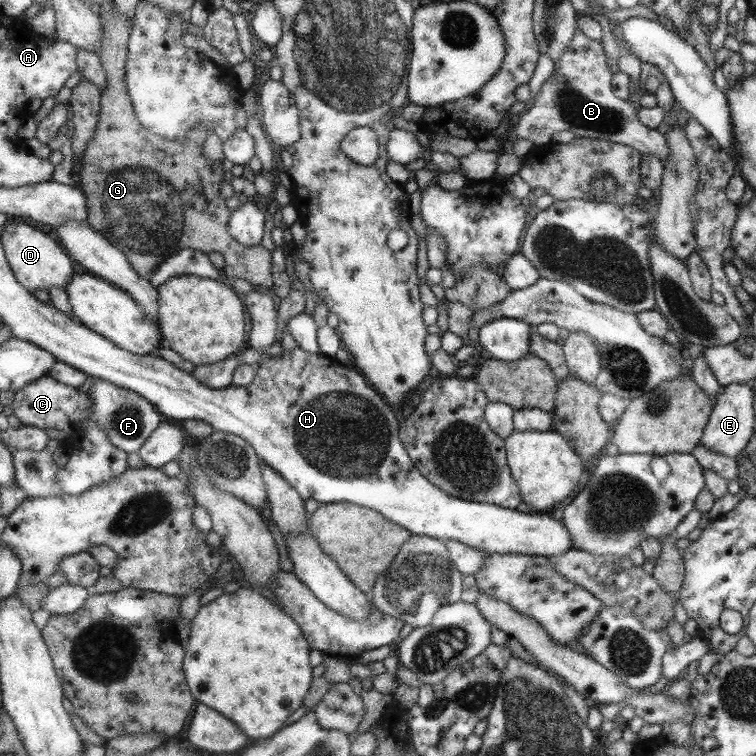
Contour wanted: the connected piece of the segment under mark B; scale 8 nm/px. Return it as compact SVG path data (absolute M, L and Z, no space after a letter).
M576 29L573 33L573 38L566 46L566 51L558 58L558 62L553 65L552 74L541 85L540 91L533 101L533 106L529 110L514 118L514 133L511 133L511 137L528 140L535 146L543 146L550 142L550 138L555 132L569 130L574 136L607 140L634 148L641 155L653 155L661 162L668 160L667 137L657 133L655 129L647 128L640 121L635 107L632 107L628 101L619 100L611 94L611 72L605 64L603 50L601 50L601 46L597 44L597 41L589 40L588 35L585 35L581 30Z

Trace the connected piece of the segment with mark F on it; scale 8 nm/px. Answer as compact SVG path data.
M93 378L92 386L87 394L92 398L90 419L93 419L98 427L106 432L112 446L115 446L117 450L123 450L127 455L137 453L157 425L161 424L161 416L155 412L156 408L153 408L152 403L133 391Z

